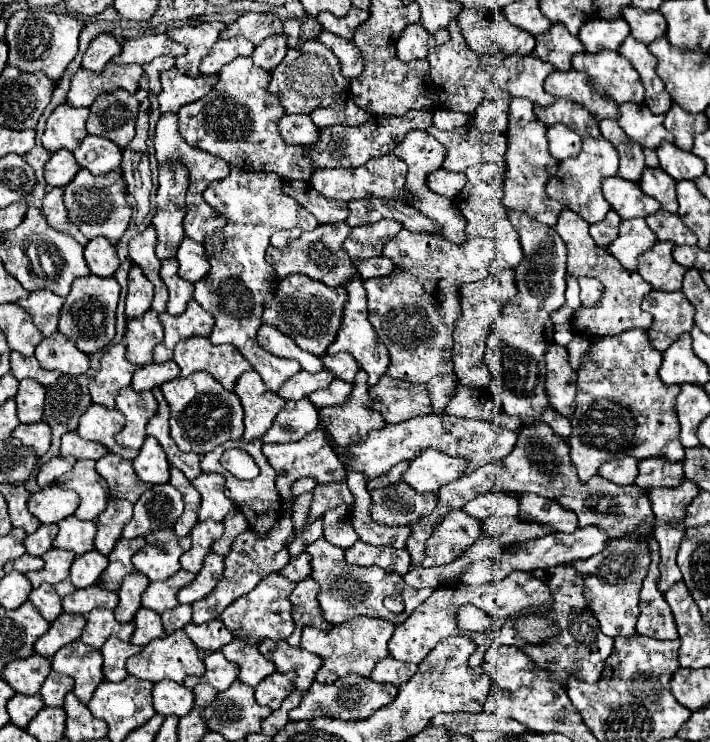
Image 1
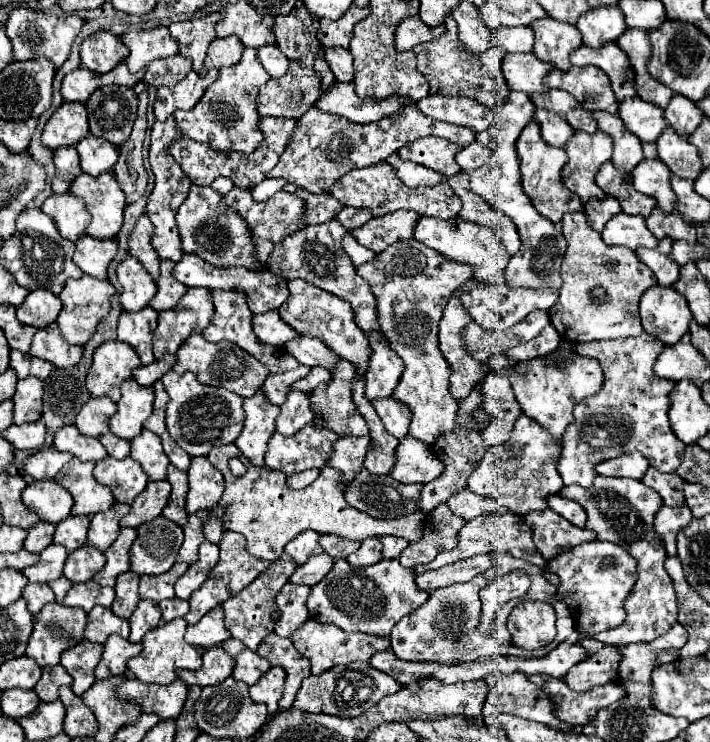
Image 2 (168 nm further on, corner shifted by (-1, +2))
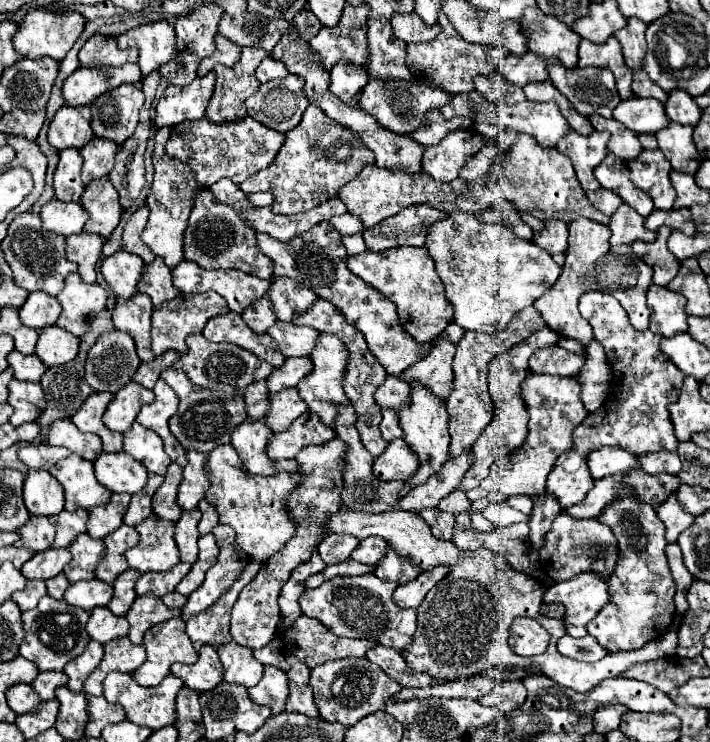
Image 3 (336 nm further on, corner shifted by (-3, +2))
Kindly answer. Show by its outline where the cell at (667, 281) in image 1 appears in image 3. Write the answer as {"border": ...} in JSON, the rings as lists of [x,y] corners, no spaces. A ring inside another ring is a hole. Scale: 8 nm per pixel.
{"border":[[[662,226],[656,232],[658,236],[654,242],[634,242],[632,244],[632,252],[638,258],[644,258],[644,262],[648,266],[652,266],[652,270],[654,270],[652,282],[656,286],[666,286],[680,270],[680,260],[676,260],[676,256],[672,256],[668,246],[666,246],[670,232],[672,230],[668,226]]]}

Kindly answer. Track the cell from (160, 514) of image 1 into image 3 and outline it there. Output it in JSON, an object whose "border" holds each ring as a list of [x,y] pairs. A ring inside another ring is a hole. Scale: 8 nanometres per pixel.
{"border":[[[148,474],[148,482],[146,486],[132,496],[130,506],[124,514],[124,524],[126,526],[136,526],[138,522],[142,522],[144,518],[148,518],[152,514],[152,494],[156,492],[156,488],[164,482],[164,476],[158,474]]]}

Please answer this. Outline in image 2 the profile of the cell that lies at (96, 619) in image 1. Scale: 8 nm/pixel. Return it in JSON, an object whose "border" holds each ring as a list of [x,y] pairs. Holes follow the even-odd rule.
{"border":[[[94,606],[88,612],[88,626],[84,638],[90,642],[104,644],[110,634],[120,634],[122,638],[128,638],[128,620],[114,616],[110,608]]]}

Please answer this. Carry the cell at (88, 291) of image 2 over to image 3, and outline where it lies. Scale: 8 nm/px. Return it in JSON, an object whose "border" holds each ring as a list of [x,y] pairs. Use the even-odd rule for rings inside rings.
{"border":[[[70,274],[64,278],[64,290],[56,298],[62,306],[56,326],[80,338],[88,330],[94,316],[104,310],[106,290],[98,284],[82,282],[78,274]]]}

